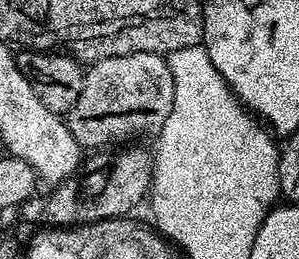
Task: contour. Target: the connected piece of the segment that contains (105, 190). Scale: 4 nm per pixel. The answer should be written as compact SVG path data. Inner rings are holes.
M132 147L129 151L124 151L112 163L112 168L108 171L108 176L104 179L104 184L100 187L100 192L93 197L89 203L76 203L76 191L71 186L71 182L65 181L59 185L53 186L49 195L41 194L39 197L28 199L21 203L18 208L18 214L28 223L40 223L39 225L47 225L49 227L74 227L77 225L87 225L89 223L97 223L103 219L118 219L132 213L132 210L139 205L140 202L145 202L146 196L149 194L152 185L152 164L153 156L148 155L140 147Z

